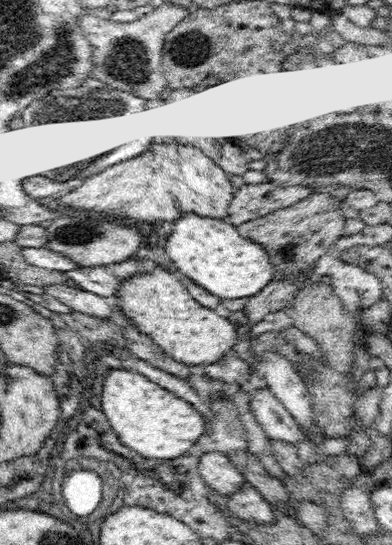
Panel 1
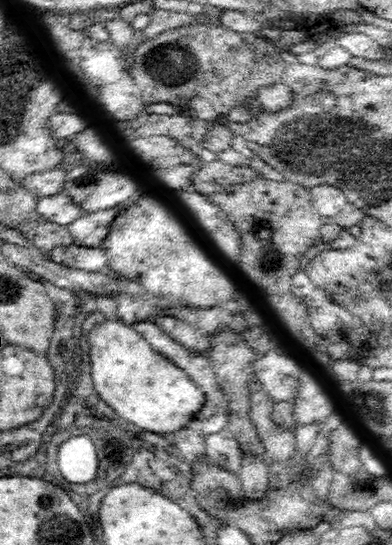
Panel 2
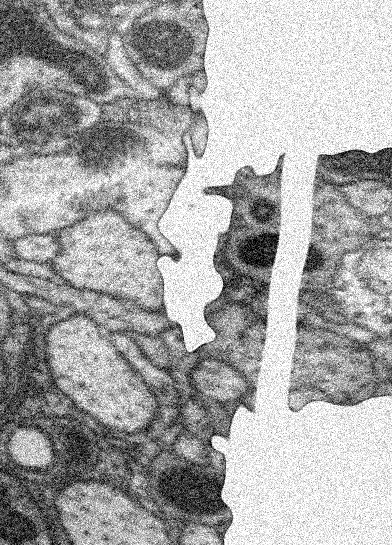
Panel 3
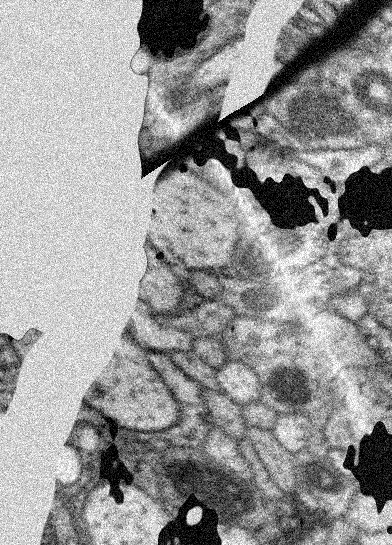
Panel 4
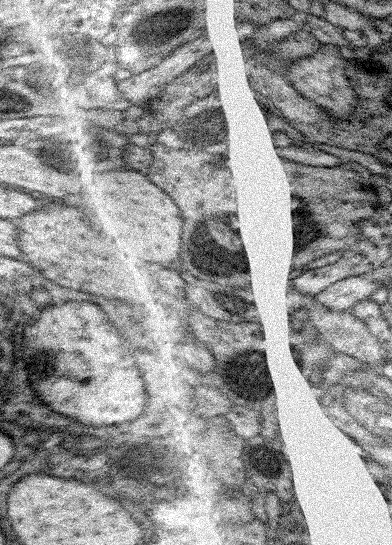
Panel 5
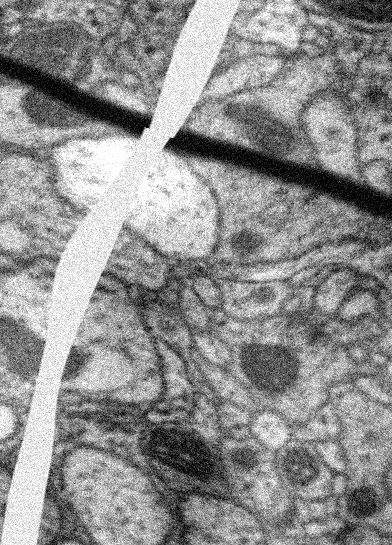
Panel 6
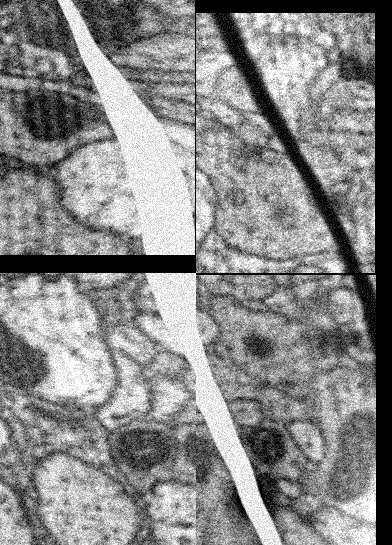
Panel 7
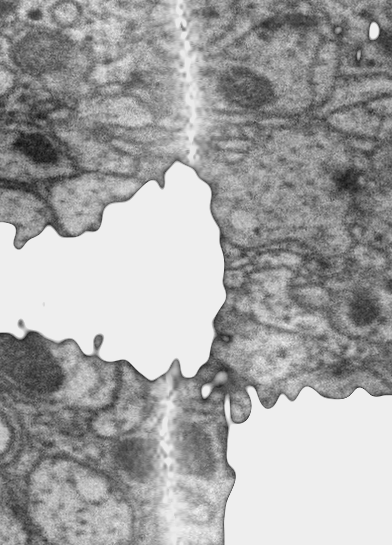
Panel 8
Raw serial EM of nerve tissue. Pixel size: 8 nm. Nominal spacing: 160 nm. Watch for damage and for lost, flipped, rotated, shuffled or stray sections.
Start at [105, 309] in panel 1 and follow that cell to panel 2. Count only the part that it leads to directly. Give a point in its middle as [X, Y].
[90, 258]

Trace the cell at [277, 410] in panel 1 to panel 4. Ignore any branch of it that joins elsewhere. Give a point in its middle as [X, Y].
[238, 380]

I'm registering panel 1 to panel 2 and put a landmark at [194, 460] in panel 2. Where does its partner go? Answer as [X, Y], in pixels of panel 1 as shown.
[180, 473]

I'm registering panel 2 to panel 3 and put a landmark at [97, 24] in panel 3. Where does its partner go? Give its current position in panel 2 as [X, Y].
[99, 43]

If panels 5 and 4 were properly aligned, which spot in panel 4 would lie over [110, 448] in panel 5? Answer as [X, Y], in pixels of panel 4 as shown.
[141, 449]

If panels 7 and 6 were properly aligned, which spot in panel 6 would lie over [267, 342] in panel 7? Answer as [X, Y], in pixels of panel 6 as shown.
[265, 352]

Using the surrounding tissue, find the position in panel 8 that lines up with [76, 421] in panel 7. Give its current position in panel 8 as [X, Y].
[88, 430]

